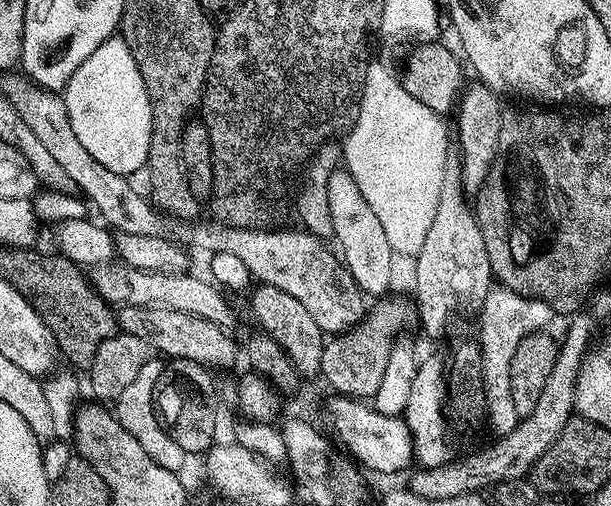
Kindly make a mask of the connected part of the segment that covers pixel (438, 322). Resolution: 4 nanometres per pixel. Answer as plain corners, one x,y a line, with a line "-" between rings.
451,152
443,164
443,184
439,188
435,220
431,220
431,228
427,228
427,240
423,240
423,248
415,254
415,306
419,311
422,328
433,338
439,337
448,328
453,314
468,306
480,307
495,282
491,260
487,260
487,244
483,244
483,232
477,223
470,199
468,202
465,197
467,191
461,183
461,159

